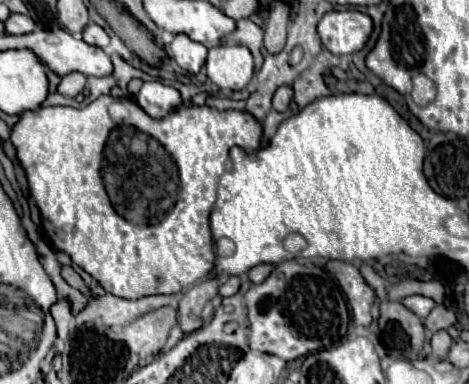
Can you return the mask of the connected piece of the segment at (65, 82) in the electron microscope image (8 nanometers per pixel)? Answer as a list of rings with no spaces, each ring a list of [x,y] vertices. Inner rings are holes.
[[[69,73],[69,75],[61,77],[57,91],[65,97],[77,97],[79,93],[83,93],[85,83],[87,83],[87,77],[83,73]]]

